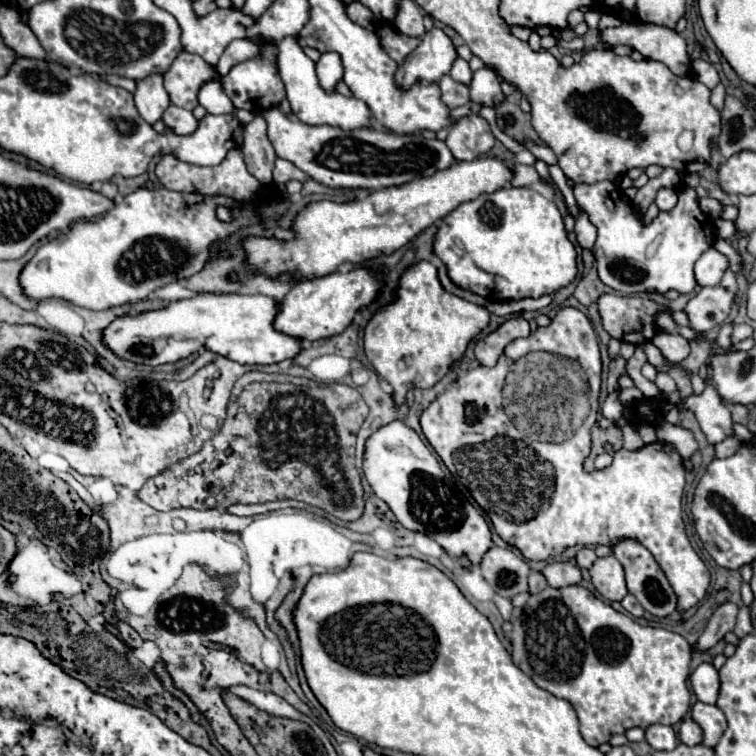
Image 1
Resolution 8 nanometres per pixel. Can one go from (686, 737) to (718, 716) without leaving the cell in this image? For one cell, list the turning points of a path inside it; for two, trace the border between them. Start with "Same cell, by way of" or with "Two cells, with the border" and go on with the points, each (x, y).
Two cells, with the border (689, 714), (691, 718), (694, 719), (694, 721), (696, 721), (696, 723), (698, 723), (700, 727), (702, 727), (702, 744)

